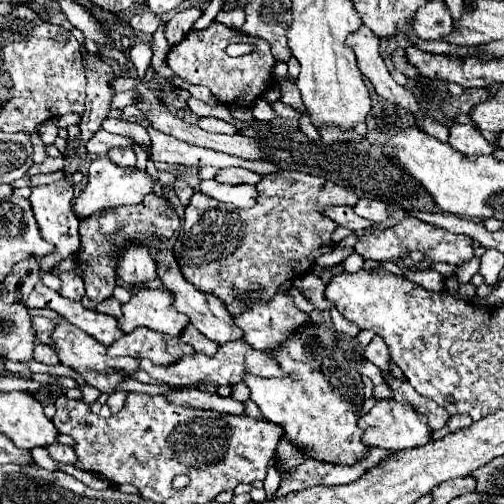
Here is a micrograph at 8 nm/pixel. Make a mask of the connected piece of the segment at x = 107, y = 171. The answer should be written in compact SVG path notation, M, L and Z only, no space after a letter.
M96 157L88 169L88 183L72 205L72 213L76 217L88 217L96 211L104 211L116 205L138 205L148 193L152 193L152 185L154 181L148 173L138 169L134 169L134 173L128 173L126 169L116 169L108 157Z

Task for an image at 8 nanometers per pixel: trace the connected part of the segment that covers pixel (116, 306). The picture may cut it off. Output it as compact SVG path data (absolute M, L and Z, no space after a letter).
M114 297L104 299L96 309L98 309L98 313L106 313L106 315L112 315L112 317L116 317L116 319L120 319L120 315L122 315L120 303L118 303Z

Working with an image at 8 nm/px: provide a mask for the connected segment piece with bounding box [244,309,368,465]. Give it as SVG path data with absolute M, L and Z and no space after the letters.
M314 309L310 317L312 325L308 325L308 329L300 329L300 333L290 337L286 345L270 351L272 357L280 361L280 367L286 373L298 373L300 381L292 381L290 377L246 377L244 383L250 387L250 399L260 407L262 415L272 423L282 425L284 439L306 457L336 465L356 465L368 453L368 447L360 443L360 429L356 425L356 411L364 403L362 377L332 349L334 325L328 311Z

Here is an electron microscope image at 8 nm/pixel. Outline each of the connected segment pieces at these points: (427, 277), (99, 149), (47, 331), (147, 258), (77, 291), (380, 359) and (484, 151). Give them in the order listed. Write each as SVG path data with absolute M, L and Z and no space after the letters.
M397 261L396 265L402 270L405 278L421 285L425 289L436 291L437 293L444 290L445 277L439 272L435 270L412 272L411 270L404 268L401 261Z
M100 131L100 133L94 133L92 141L88 141L86 145L86 151L92 153L92 155L106 155L112 147L134 147L136 143L130 139L130 137L122 137L122 135L114 135L114 133L108 133L108 131Z
M32 317L32 323L34 323L34 331L36 331L38 341L42 341L46 345L52 345L54 323L50 319L46 319L46 317Z
M132 245L132 249L128 249L128 253L120 255L118 277L128 285L152 281L158 277L156 261L148 253L148 249L144 249L142 245Z
M74 269L58 273L58 277L62 281L62 287L58 291L62 297L76 299L76 301L80 301L80 297L84 297L84 281L82 281L82 277Z
M376 335L376 337L368 343L368 347L366 347L366 359L372 361L378 369L388 369L388 359L390 359L390 355L388 355L388 347L384 345L384 339L382 339L382 337Z
M454 123L450 127L450 139L448 143L458 149L464 155L492 155L494 147L480 135L474 123Z

